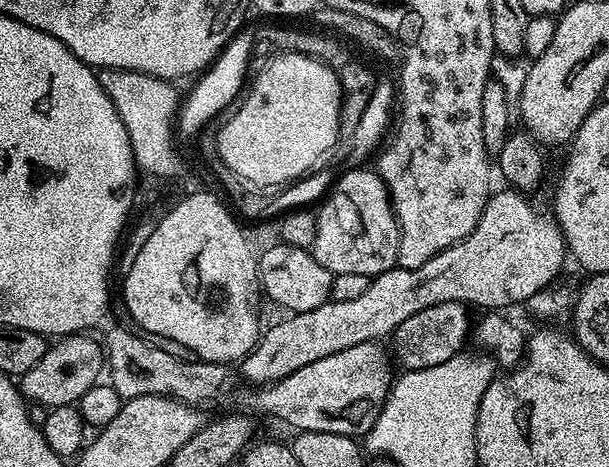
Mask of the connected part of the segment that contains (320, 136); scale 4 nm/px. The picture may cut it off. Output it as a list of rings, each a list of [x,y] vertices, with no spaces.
[[[286,51],[268,59],[250,84],[251,92],[244,98],[238,114],[218,134],[219,161],[223,162],[238,180],[255,189],[283,189],[302,180],[306,171],[319,163],[327,150],[338,141],[339,114],[342,109],[343,86],[337,71],[319,59],[301,52]]]

